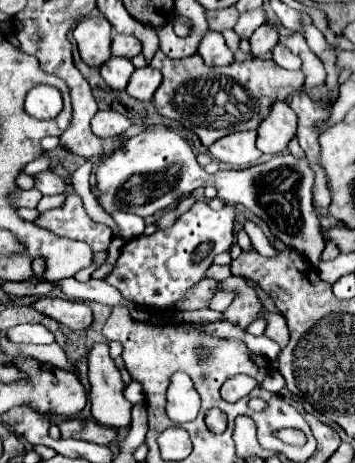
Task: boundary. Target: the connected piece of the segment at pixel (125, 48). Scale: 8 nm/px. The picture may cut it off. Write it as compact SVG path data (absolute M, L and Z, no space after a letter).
M113 35L111 53L131 59L133 55L141 53L141 41L137 41L137 37L131 37L131 35Z

